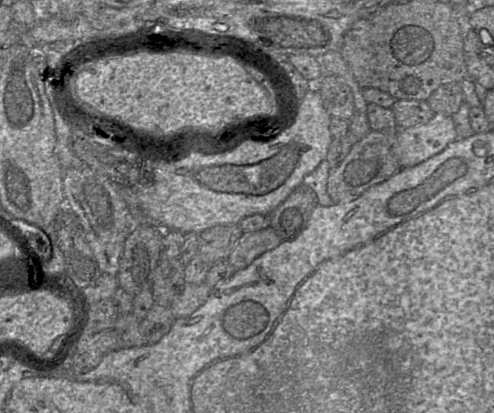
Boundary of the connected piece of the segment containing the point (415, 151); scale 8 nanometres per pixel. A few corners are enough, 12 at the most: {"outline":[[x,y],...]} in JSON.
{"outline":[[451,116],[397,129],[392,152],[415,166],[458,139]]}

